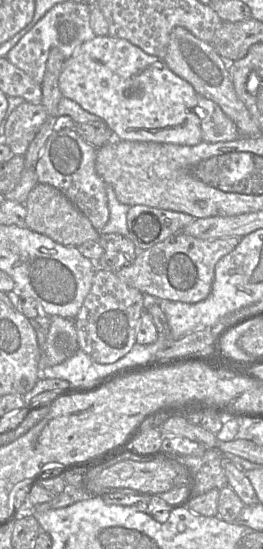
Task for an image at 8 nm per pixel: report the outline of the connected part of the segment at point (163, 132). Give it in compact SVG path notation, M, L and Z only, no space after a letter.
M95 36L82 43L64 62L59 76L59 89L63 97L100 117L114 132L115 139L187 146L203 141L199 95L194 87L171 71L162 59L145 53L126 39Z

